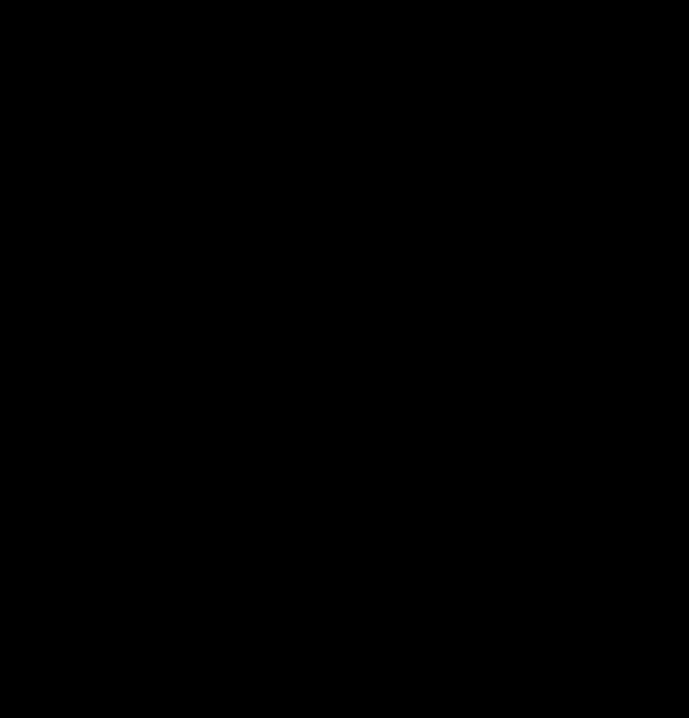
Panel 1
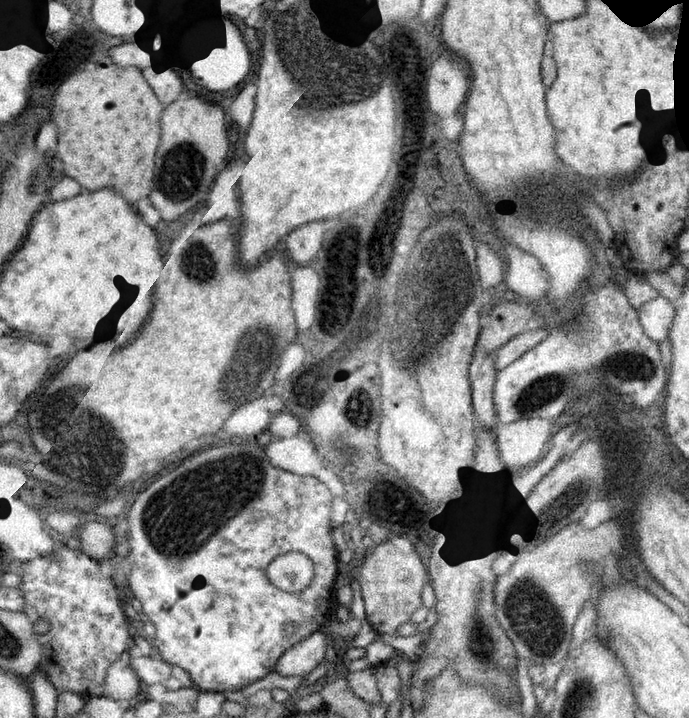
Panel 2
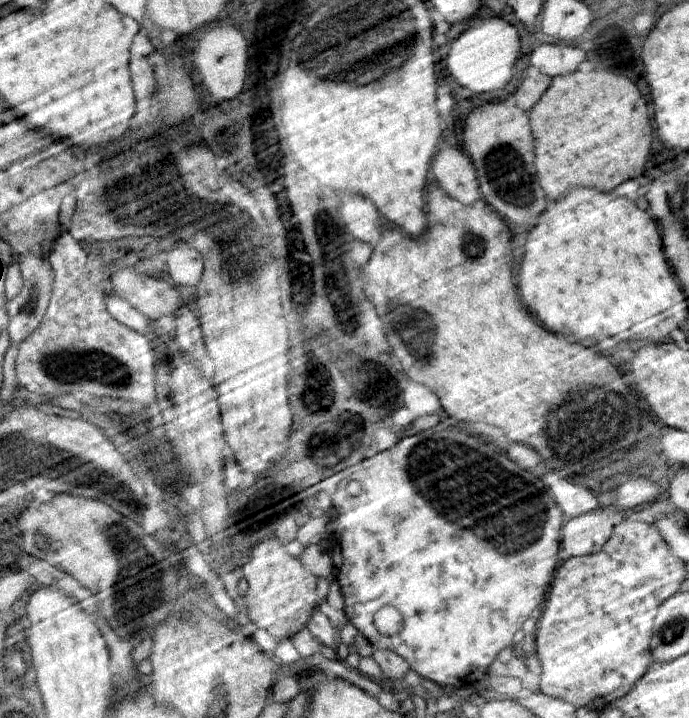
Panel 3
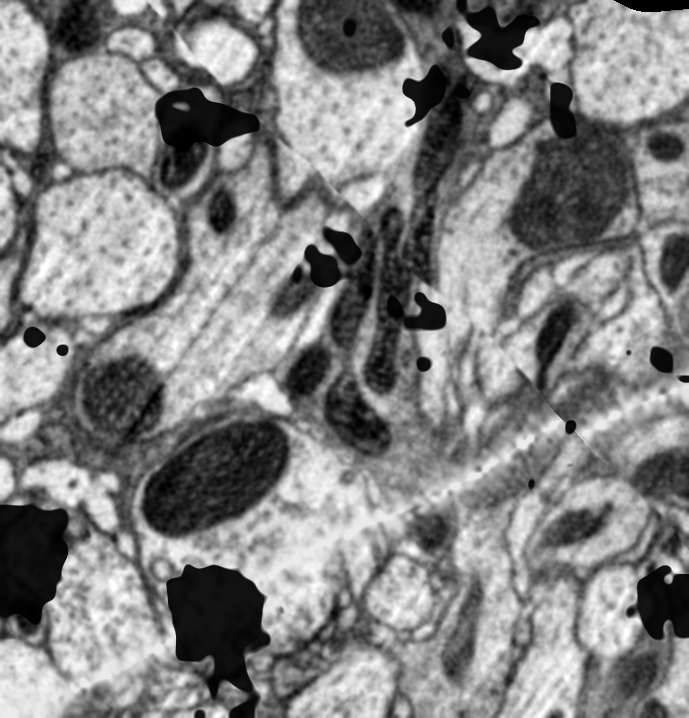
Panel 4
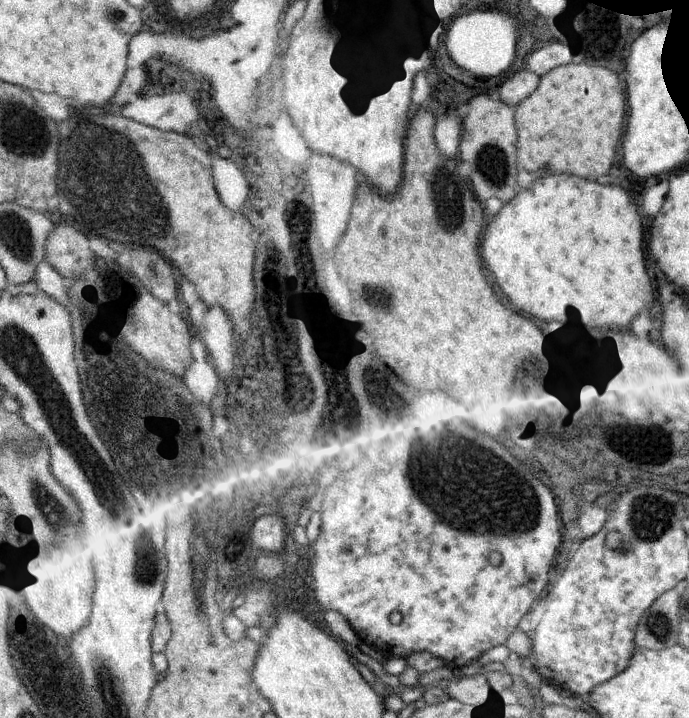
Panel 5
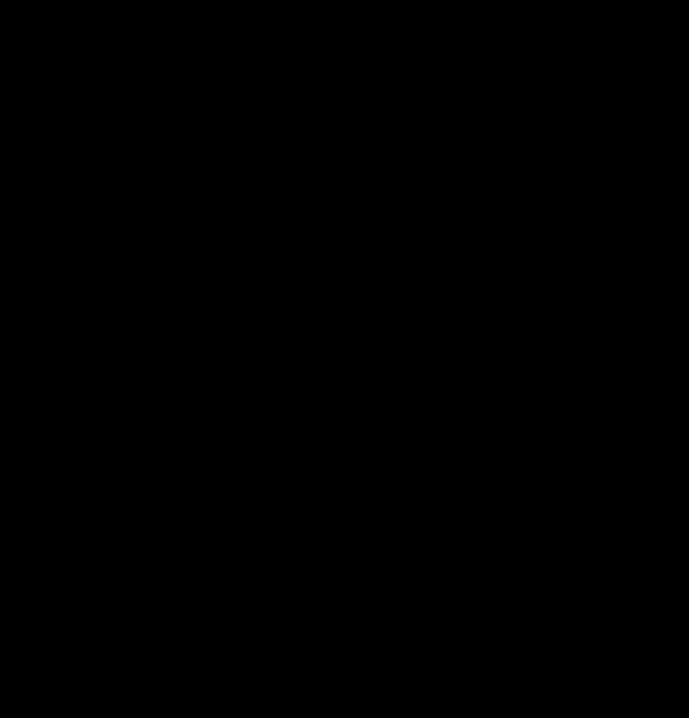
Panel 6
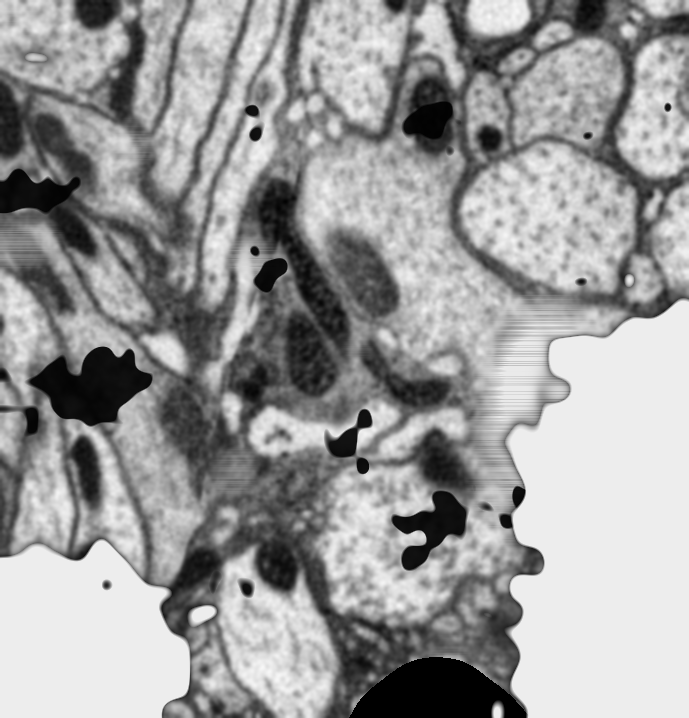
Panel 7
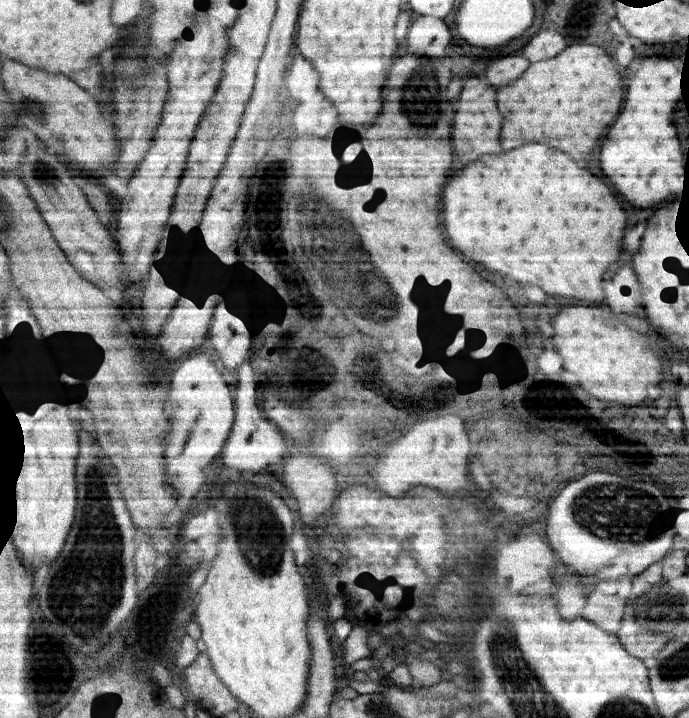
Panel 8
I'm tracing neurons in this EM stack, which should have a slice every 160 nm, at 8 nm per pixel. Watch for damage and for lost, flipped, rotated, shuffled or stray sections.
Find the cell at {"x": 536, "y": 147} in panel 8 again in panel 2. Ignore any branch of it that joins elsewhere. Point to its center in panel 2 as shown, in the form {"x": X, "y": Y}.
{"x": 89, "y": 268}

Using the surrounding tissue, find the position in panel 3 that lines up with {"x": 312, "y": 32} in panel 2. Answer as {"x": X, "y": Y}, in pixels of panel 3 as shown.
{"x": 383, "y": 41}

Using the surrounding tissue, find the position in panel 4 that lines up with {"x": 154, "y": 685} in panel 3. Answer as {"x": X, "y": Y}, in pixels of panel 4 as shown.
{"x": 517, "y": 681}

